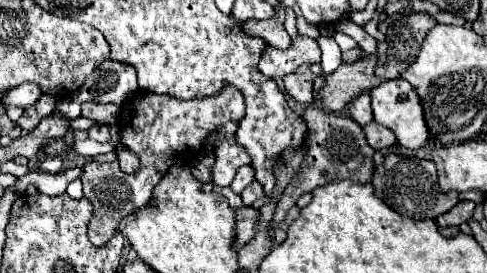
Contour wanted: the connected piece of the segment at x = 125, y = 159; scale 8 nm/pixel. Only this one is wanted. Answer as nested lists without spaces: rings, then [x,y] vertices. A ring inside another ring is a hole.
[[[118,146],[116,148],[116,154],[118,154],[118,162],[120,162],[122,172],[134,174],[140,168],[140,158],[136,154],[132,154],[132,150],[128,150],[124,146]]]

